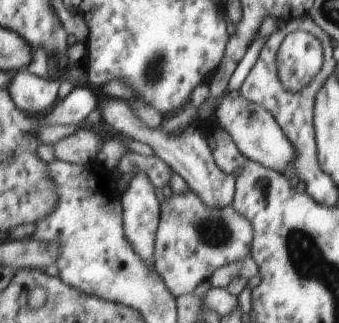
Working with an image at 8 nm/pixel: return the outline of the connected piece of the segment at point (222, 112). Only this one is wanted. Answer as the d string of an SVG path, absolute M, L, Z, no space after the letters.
M238 93L227 95L219 105L218 120L221 127L229 132L229 135L236 142L236 146L241 152L255 163L260 163L263 167L270 170L286 173L286 170L293 169L294 163L298 158L296 146L290 141L290 138L276 122L276 118L271 115L263 106L250 102Z

